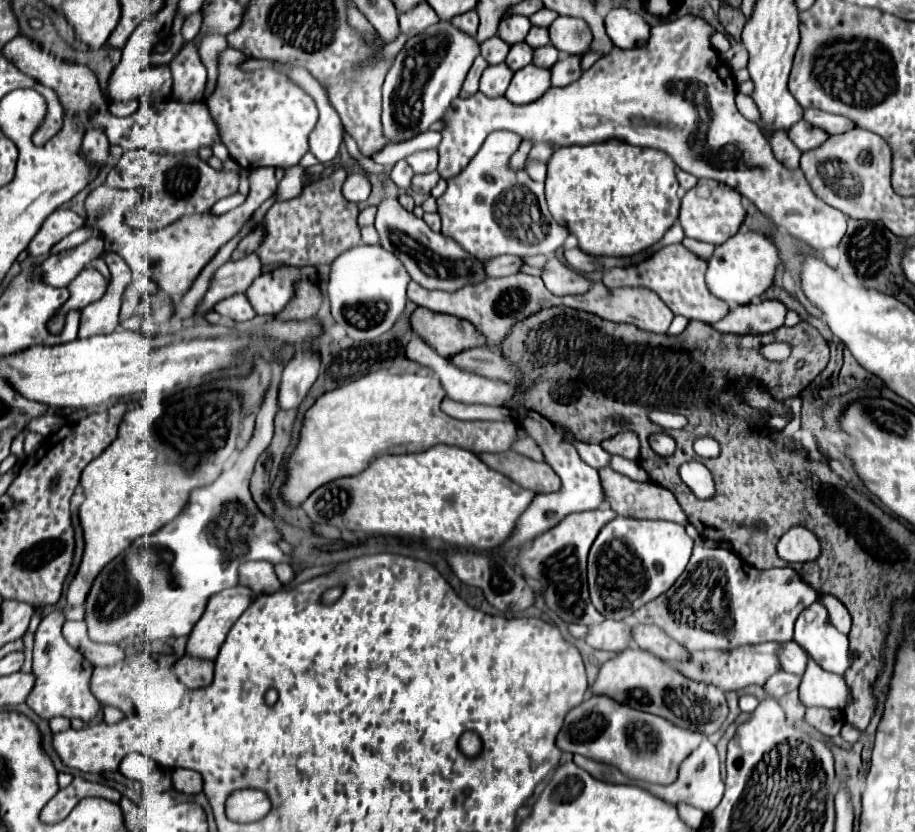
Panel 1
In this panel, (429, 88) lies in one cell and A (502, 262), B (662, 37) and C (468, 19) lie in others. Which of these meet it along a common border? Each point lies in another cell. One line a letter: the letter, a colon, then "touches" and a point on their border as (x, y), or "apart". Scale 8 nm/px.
A: apart
B: touches (449, 107)
C: touches (461, 29)

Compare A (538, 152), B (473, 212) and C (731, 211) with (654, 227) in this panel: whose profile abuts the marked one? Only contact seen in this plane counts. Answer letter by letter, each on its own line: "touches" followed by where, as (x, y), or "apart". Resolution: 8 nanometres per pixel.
A: touches (551, 155)
B: touches (560, 223)
C: touches (679, 209)

